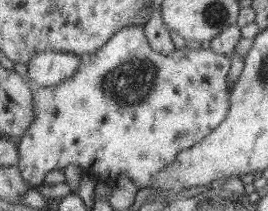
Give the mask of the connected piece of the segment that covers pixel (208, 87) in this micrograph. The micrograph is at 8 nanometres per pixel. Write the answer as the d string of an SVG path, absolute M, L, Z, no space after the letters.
M129 26L119 30L113 35L112 39L104 43L98 50L92 54L86 55L79 65L79 69L75 71L73 77L69 77L54 86L43 86L33 90L33 112L35 112L35 121L31 121L31 125L27 127L27 131L22 135L22 140L19 141L19 173L21 177L28 181L30 185L39 185L44 183L45 177L49 171L53 169L63 170L71 163L77 165L84 173L97 173L99 180L114 185L117 180L126 175L129 177L134 185L141 189L149 186L153 182L153 176L161 170L161 168L171 164L177 156L177 152L183 149L189 149L197 142L203 140L205 136L209 135L216 127L225 119L230 107L230 93L227 90L227 73L231 68L231 60L229 56L220 54L209 49L194 49L186 46L183 49L175 49L171 53L156 52L155 49L148 44L147 36L144 32L144 26Z

